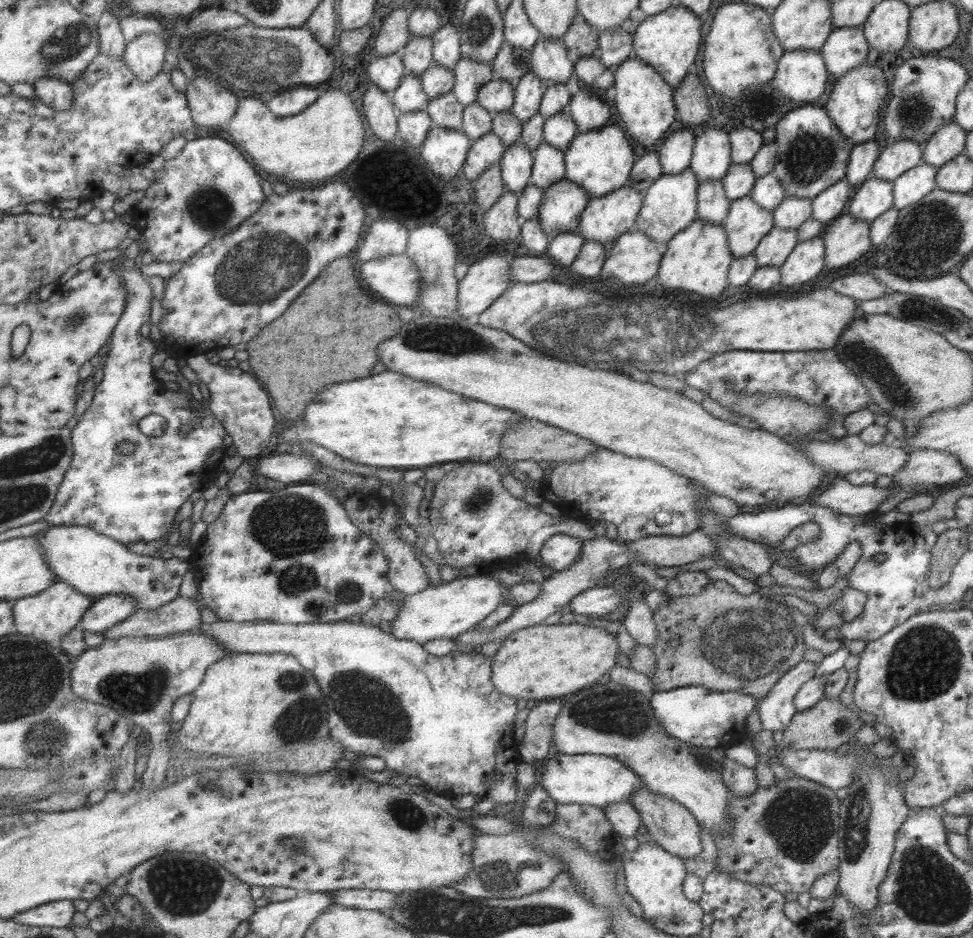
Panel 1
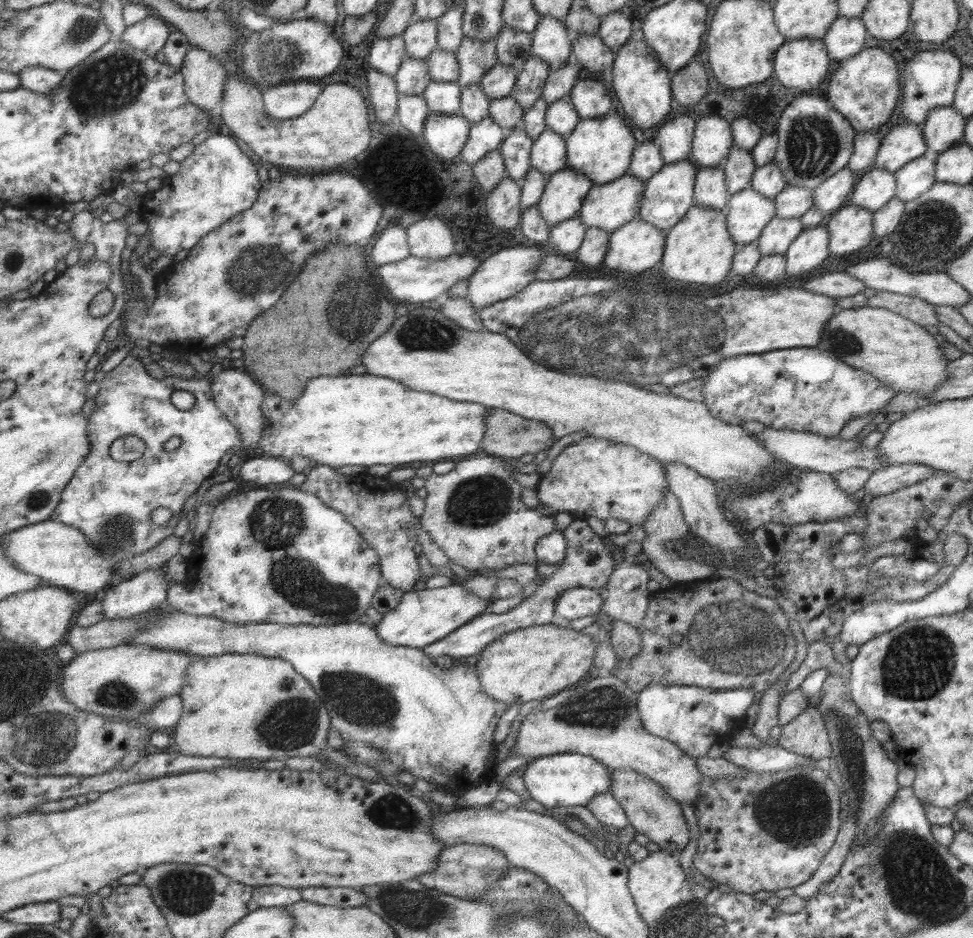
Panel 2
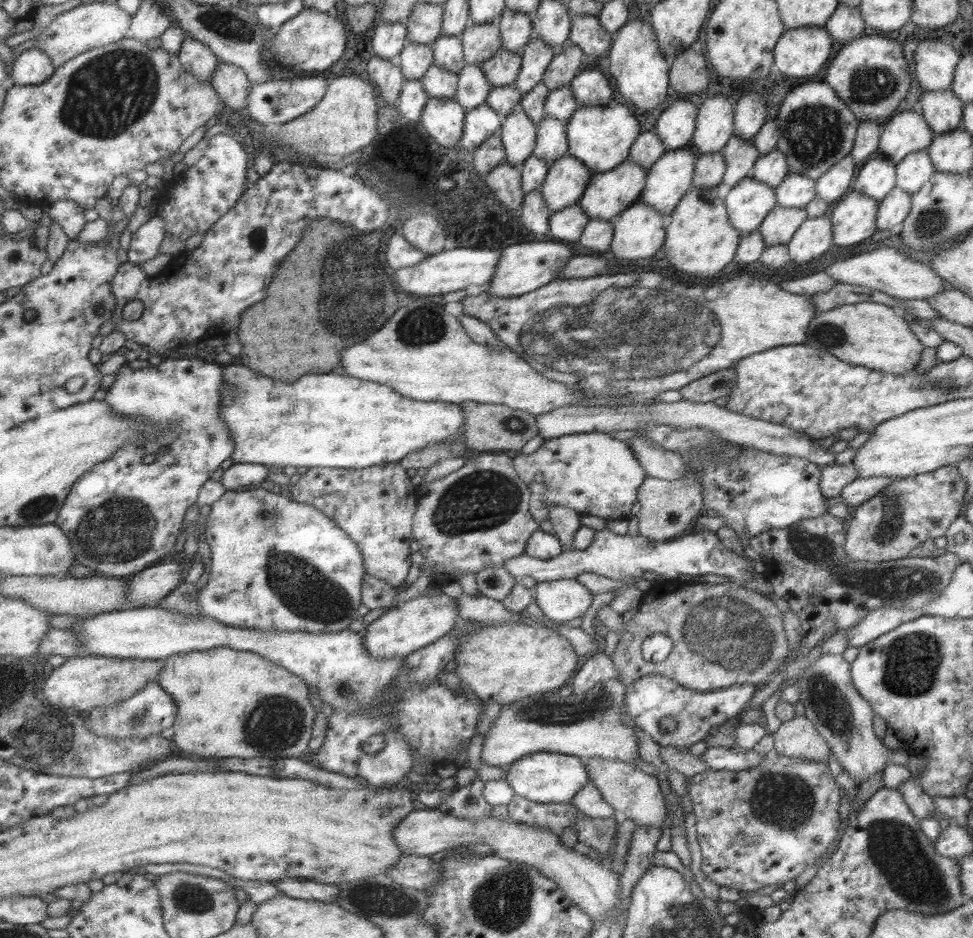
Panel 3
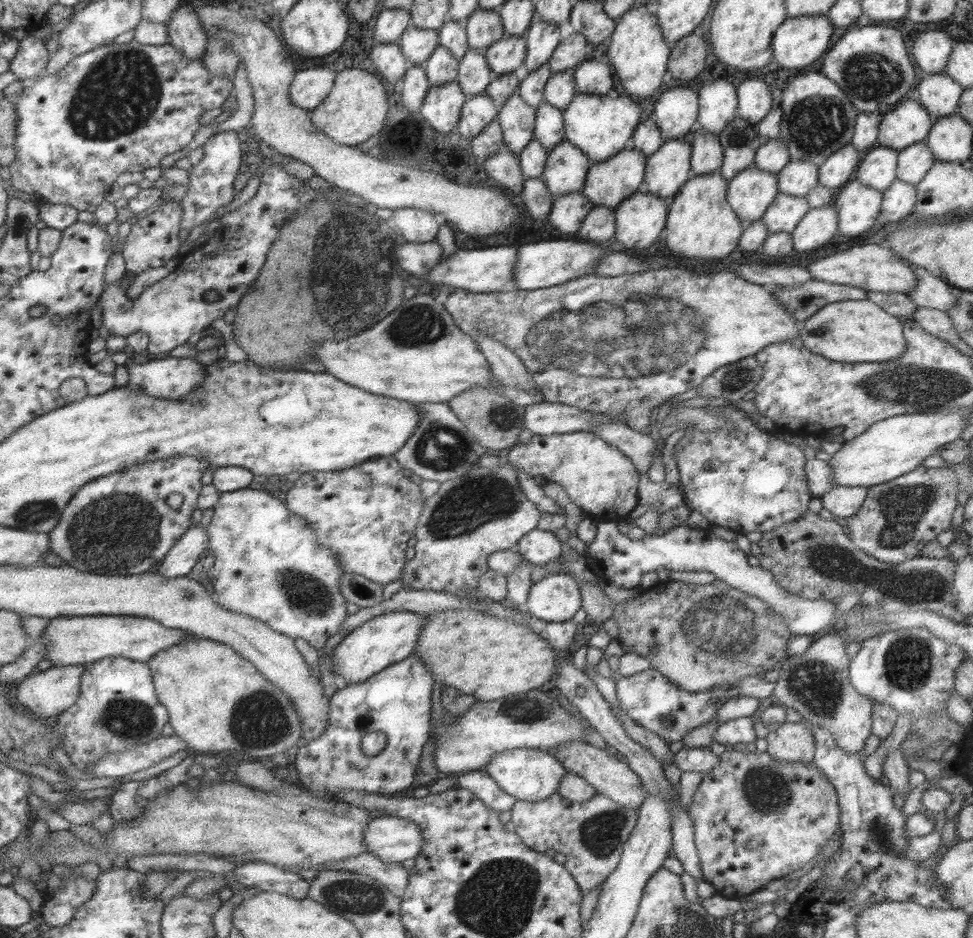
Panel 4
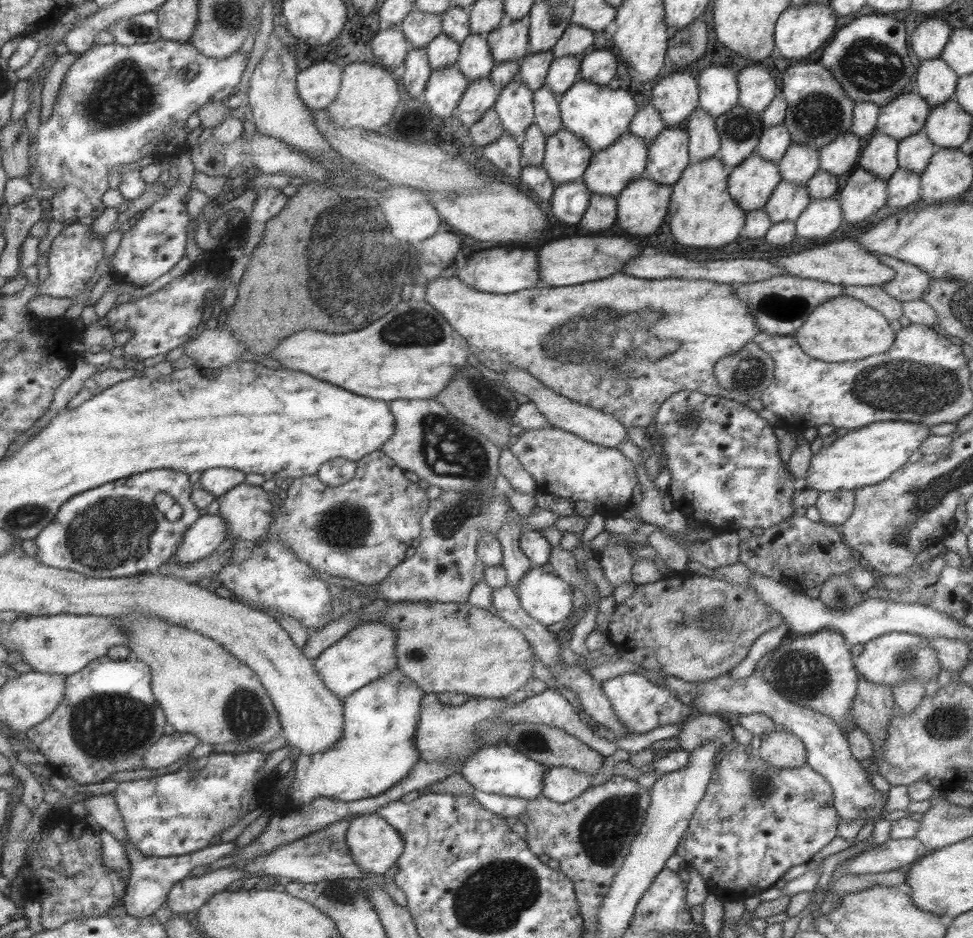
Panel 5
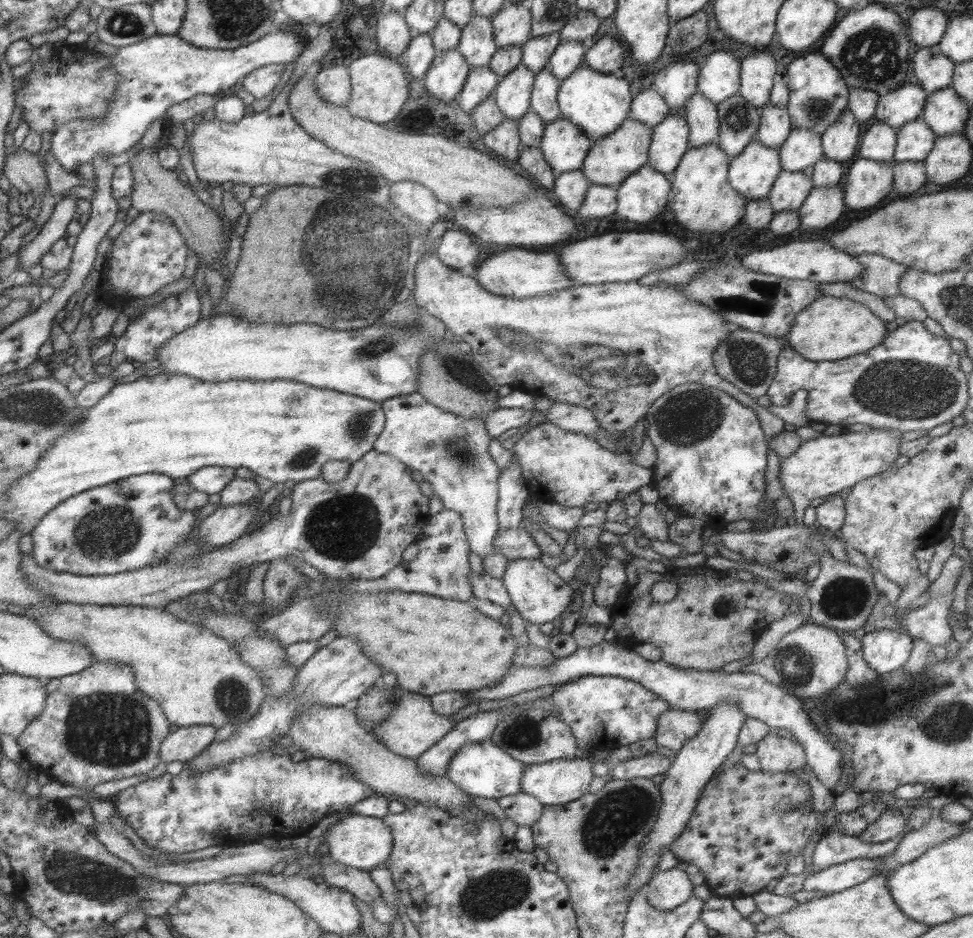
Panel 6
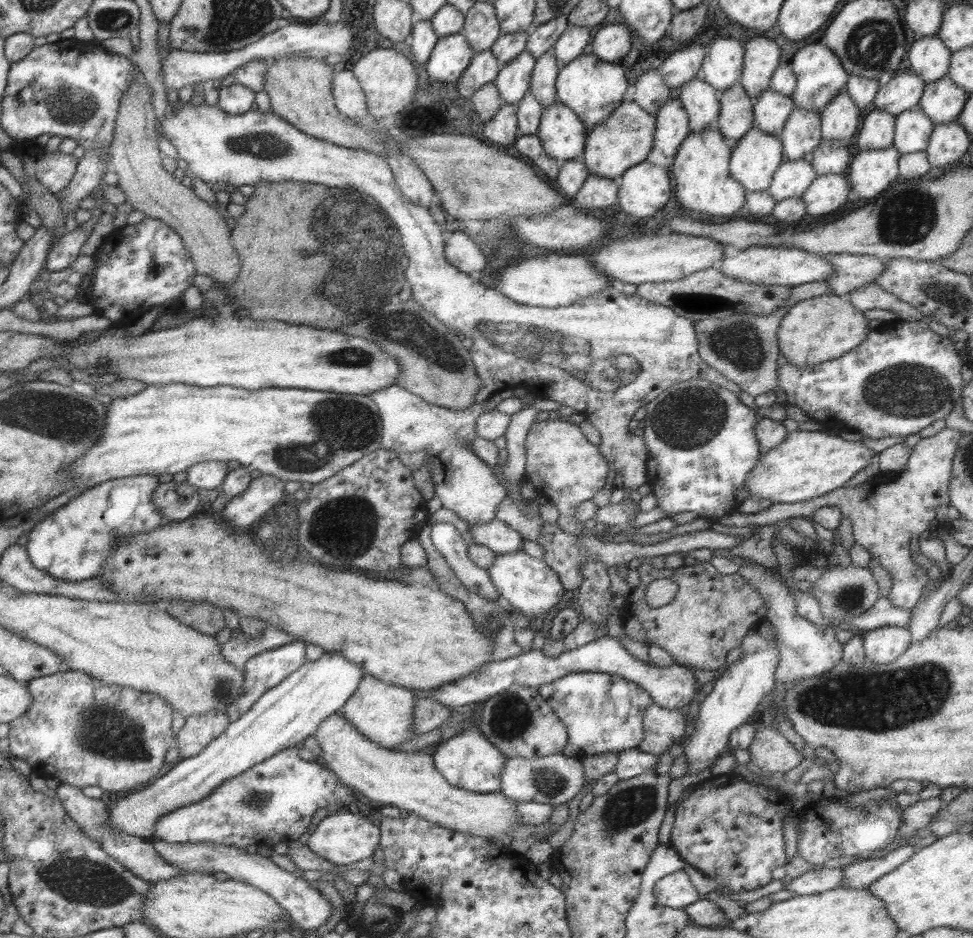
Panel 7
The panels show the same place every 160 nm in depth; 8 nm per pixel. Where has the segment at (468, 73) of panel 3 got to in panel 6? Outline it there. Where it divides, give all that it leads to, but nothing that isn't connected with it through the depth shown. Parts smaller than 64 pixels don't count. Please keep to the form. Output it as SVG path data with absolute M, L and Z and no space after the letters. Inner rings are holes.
M475 14L471 16L469 22L461 27L456 47L471 69L487 65L498 49L491 19Z

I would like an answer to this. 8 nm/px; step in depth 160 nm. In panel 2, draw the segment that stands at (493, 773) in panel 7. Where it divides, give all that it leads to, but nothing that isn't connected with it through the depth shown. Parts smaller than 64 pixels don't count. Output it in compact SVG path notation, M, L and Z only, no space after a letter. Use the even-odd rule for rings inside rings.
M572 752L534 758L533 762L527 762L525 770L519 774L522 776L524 787L527 789L530 798L535 800L535 802L539 802L547 809L555 806L585 806L592 796L609 790L610 785L609 768L590 756L573 754Z

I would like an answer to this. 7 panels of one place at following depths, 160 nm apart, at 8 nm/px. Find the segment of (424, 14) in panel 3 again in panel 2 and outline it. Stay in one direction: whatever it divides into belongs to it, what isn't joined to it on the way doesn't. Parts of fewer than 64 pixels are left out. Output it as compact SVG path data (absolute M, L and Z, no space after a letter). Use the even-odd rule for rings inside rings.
M414 17L402 32L407 56L425 60L428 54L437 49L436 20L421 20Z

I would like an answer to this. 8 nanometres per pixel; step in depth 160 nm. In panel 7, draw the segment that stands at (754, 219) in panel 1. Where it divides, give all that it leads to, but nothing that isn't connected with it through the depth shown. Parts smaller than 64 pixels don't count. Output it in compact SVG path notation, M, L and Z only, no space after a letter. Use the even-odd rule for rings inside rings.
M753 126L730 150L729 176L737 180L745 192L767 191L773 172L785 158L782 153L777 136Z

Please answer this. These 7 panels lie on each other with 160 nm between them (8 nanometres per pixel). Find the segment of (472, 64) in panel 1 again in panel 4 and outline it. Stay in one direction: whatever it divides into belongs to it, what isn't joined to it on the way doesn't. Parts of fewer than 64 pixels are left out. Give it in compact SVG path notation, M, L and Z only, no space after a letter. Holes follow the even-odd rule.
M479 6L467 17L464 29L468 46L483 51L505 34L499 13Z

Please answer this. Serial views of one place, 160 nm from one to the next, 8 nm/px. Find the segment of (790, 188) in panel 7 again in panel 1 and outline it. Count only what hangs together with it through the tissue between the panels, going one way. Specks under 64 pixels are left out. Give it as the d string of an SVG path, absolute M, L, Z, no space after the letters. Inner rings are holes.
M773 226L765 236L761 237L752 254L755 256L758 267L775 266L780 268L797 243L796 229Z

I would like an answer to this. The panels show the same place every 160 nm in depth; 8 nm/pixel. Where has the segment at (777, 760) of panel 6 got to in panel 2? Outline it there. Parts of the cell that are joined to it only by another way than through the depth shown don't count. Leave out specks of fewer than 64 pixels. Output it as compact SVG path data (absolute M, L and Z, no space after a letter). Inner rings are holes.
M805 707L797 717L793 718L788 724L785 724L782 727L780 736L777 738L777 744L789 752L811 758L816 762L824 763L832 756L832 748L827 737L827 731L823 727L821 715L819 715L819 712L814 707Z

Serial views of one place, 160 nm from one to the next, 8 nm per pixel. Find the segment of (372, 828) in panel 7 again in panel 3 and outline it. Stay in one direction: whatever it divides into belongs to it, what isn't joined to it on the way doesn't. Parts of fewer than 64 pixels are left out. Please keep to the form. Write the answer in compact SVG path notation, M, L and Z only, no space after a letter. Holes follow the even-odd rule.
M432 808L414 809L392 828L392 839L400 854L425 857L430 857L431 854L441 850L455 848L461 843L485 842L487 848L492 848L493 856L525 864L554 880L564 895L581 911L586 912L591 921L610 917L620 901L619 872L612 872L608 865L571 851L571 848L561 845L559 836L555 836L552 832L534 826L522 826L512 822L508 816L503 821L492 816L468 820L451 816L446 812L437 812Z

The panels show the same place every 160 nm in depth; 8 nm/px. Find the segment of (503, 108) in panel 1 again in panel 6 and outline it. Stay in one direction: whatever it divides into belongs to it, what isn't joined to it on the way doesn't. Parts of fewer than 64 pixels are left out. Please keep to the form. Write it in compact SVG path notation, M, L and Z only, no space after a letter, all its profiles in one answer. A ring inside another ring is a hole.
M507 1L491 16L494 41L498 47L522 46L530 36L530 12L527 2Z

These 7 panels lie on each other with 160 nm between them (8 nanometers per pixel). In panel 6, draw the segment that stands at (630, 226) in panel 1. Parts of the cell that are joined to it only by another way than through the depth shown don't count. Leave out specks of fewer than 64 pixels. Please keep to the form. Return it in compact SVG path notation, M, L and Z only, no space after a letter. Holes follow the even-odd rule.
M627 118L621 126L615 128L609 136L593 141L589 152L583 159L580 172L590 183L619 189L621 182L633 172L637 172L648 159L648 147L651 141L652 128Z

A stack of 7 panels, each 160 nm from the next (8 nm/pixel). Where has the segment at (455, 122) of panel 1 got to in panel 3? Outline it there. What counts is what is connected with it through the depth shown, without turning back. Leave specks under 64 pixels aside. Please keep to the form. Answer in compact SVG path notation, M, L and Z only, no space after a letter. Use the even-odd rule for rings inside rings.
M431 63L420 81L423 90L429 97L453 100L458 83L458 74Z

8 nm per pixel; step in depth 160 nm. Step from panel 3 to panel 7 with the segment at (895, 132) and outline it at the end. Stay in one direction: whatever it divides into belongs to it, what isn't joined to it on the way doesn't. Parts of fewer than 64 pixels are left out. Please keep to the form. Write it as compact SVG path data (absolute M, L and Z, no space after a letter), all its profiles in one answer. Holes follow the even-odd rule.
M914 71L894 72L889 82L877 89L871 107L895 117L918 105L924 86L925 82Z

